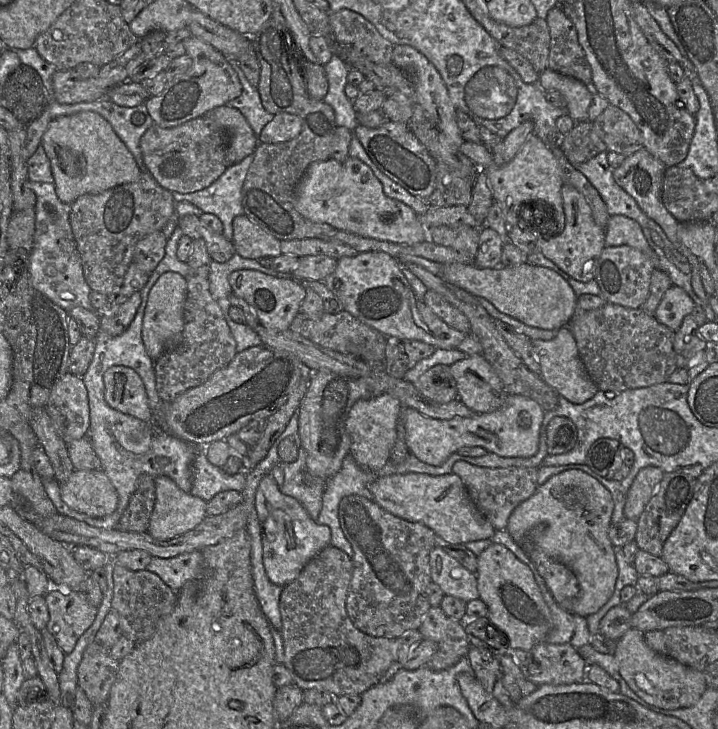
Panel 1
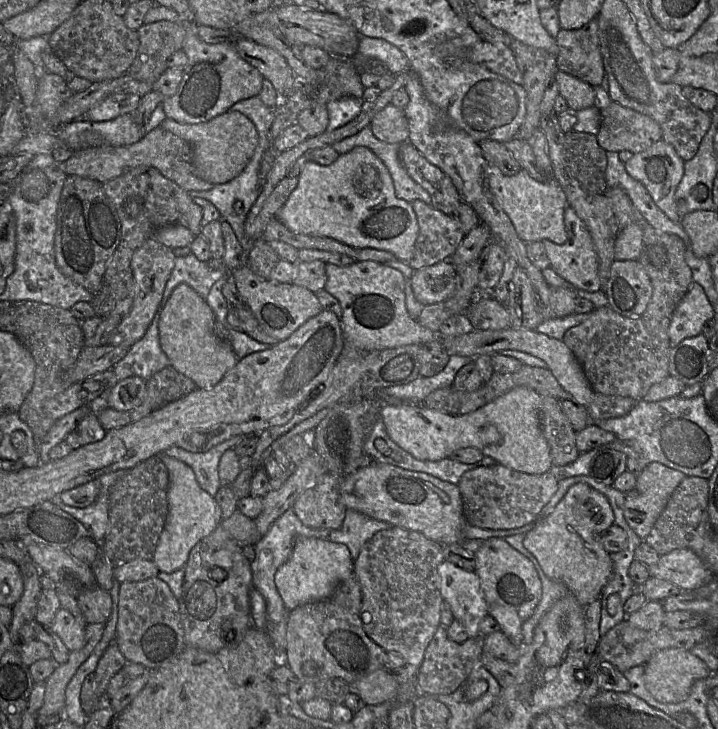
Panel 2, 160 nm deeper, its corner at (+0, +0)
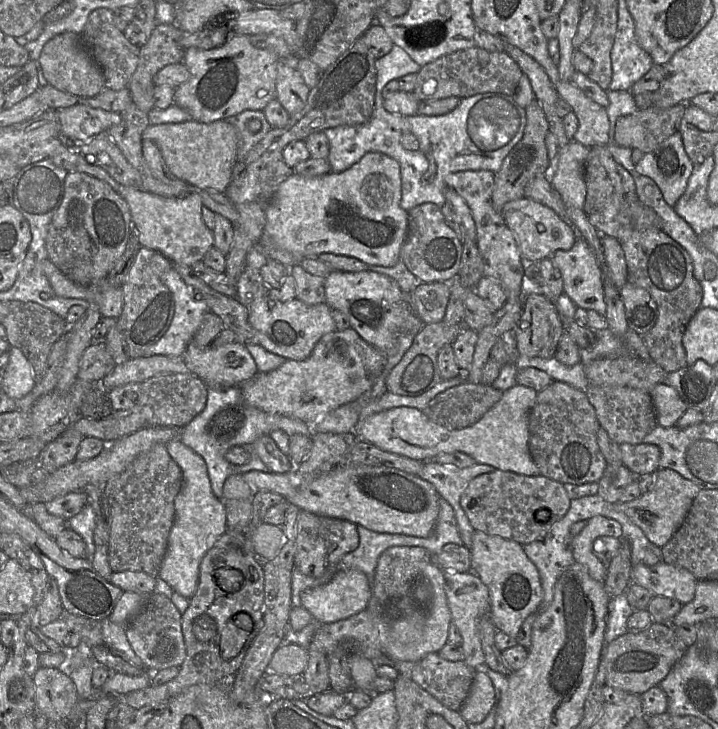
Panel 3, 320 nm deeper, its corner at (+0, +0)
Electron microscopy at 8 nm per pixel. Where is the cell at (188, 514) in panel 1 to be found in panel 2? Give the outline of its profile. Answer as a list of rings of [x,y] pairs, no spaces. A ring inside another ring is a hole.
[[[165,454],[160,458],[167,467],[169,475],[168,514],[153,561],[159,571],[172,573],[185,567],[191,549],[216,529],[222,517],[219,504],[213,496],[200,487],[189,465]]]

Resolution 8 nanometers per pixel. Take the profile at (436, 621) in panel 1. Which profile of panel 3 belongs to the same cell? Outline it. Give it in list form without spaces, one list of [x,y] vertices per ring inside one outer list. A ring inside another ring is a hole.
[[[429,653],[417,662],[412,680],[451,710],[459,711],[467,699],[475,670],[465,661],[448,661]]]

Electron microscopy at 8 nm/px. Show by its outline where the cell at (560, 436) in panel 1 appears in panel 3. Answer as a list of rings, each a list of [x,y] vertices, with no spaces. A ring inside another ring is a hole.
[[[641,442],[638,444],[623,443],[619,447],[623,464],[636,477],[643,474],[654,474],[660,468],[661,450],[657,445]]]

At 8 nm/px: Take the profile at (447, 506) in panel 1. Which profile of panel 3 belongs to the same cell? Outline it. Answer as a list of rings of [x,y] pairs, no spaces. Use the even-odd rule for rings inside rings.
[[[340,466],[316,478],[303,477],[292,471],[285,474],[249,471],[242,475],[252,492],[268,491],[281,495],[300,510],[352,522],[371,531],[400,534],[419,538],[429,537],[435,528],[439,513],[439,493],[428,481],[417,475],[386,466]]]

